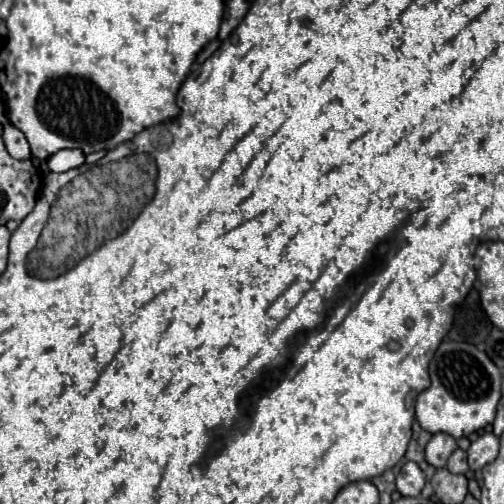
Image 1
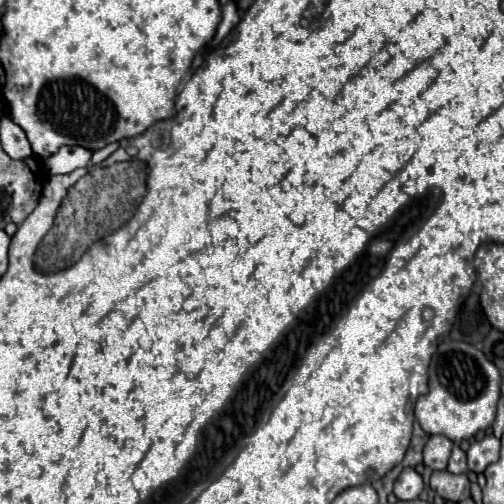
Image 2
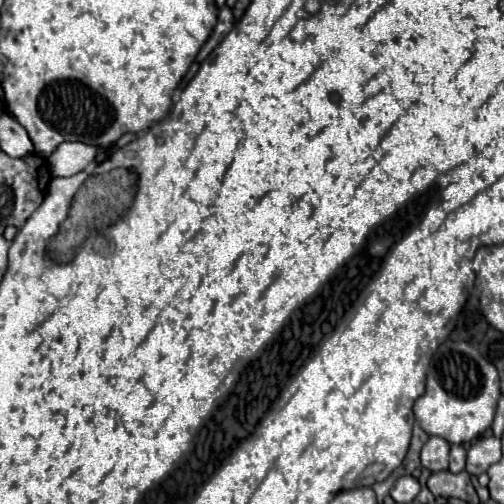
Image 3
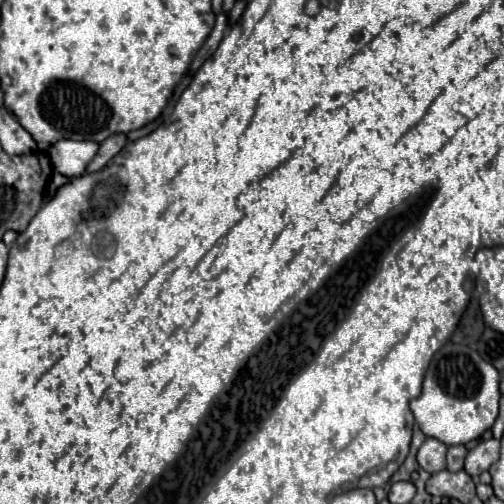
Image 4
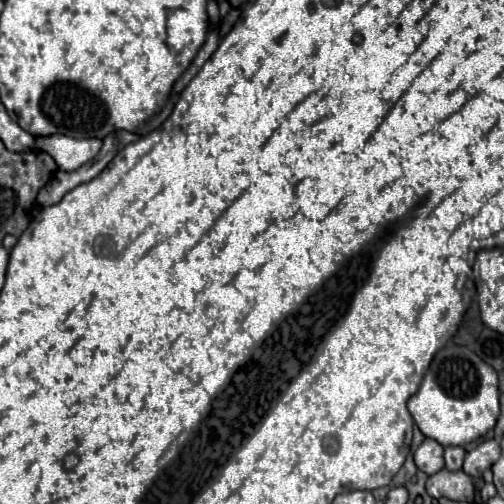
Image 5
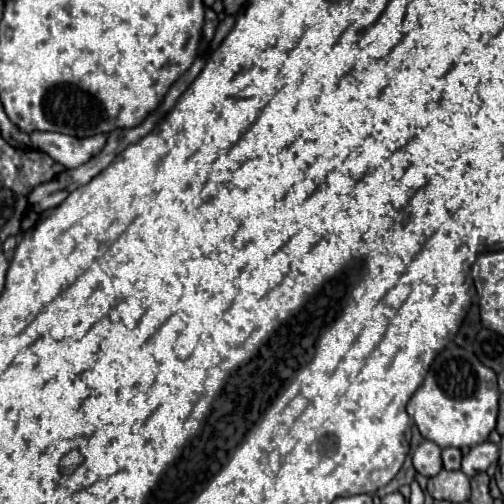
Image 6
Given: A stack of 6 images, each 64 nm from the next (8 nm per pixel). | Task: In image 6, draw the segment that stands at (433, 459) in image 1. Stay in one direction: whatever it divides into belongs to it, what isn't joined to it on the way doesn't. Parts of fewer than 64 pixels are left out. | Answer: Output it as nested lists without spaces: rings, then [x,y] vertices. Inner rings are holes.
[[[424,440],[412,456],[414,468],[416,472],[424,474],[424,476],[436,476],[442,470],[442,458],[440,458],[440,446],[436,446],[432,440]]]

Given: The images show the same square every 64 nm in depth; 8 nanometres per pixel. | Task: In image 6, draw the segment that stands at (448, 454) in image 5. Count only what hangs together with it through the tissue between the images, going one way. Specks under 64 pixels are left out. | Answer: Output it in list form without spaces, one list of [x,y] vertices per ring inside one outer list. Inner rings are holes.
[[[444,448],[442,450],[442,462],[444,462],[446,470],[460,470],[460,462],[462,462],[460,448]]]

